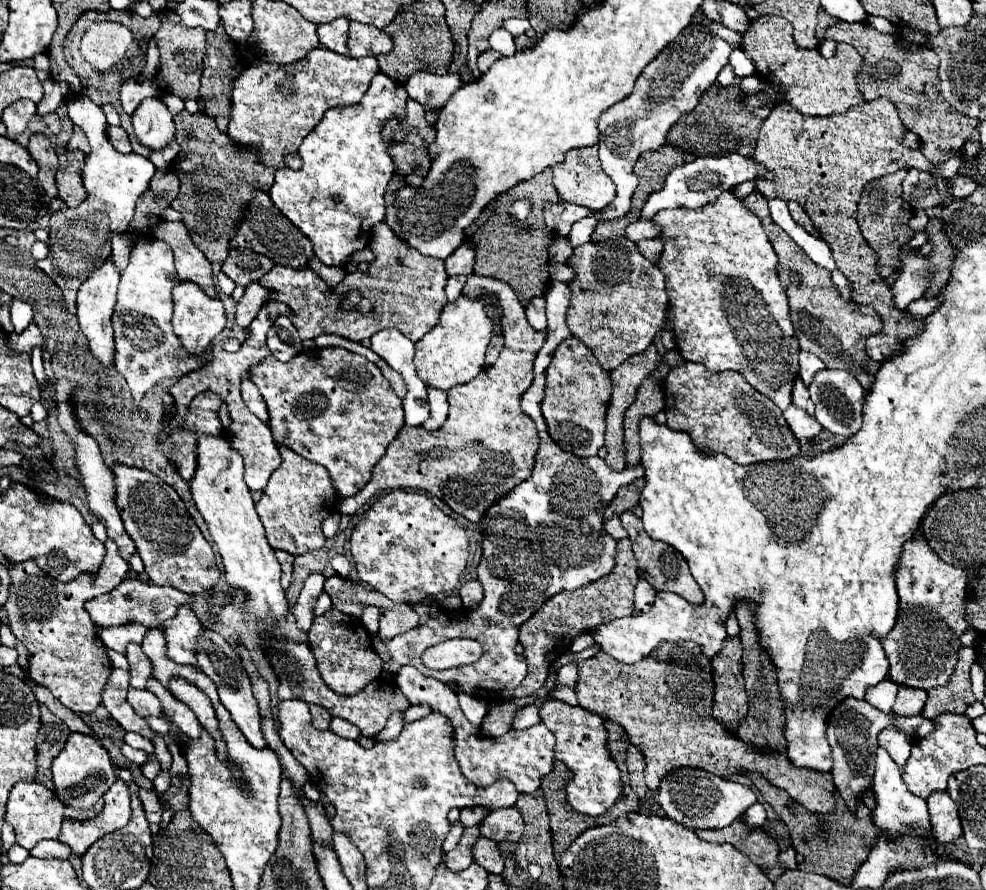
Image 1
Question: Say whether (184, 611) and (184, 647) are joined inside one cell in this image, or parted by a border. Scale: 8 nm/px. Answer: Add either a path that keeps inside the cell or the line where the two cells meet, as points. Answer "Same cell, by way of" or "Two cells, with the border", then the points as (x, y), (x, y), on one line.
Same cell, by way of (181, 629)

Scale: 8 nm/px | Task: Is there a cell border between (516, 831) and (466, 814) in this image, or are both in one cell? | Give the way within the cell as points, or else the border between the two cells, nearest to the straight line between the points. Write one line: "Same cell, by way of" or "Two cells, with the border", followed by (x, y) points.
Two cells, with the border (478, 826), (481, 824), (481, 821), (487, 816), (489, 810)

